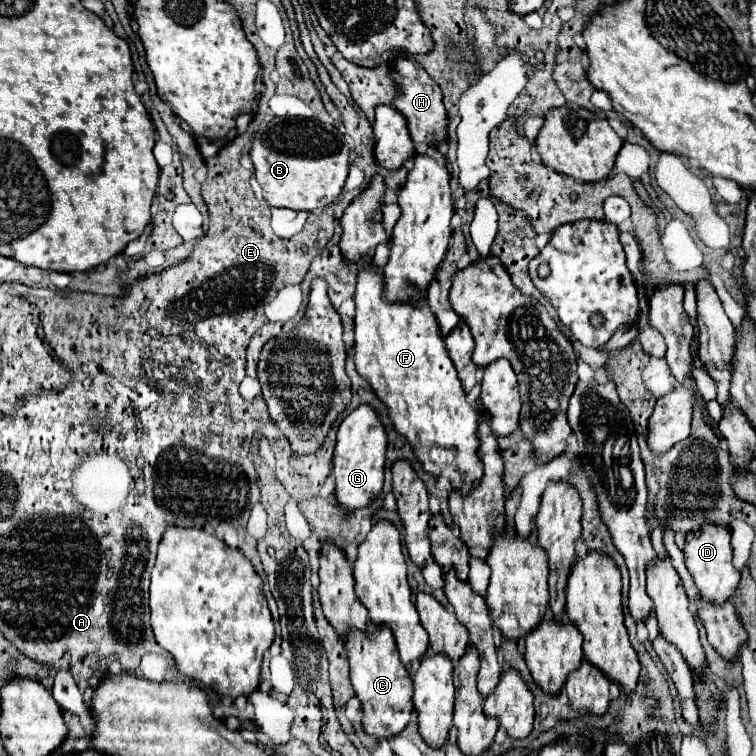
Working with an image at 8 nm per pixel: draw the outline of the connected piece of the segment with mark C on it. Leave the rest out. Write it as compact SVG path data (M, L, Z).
M370 629L368 635L358 635L358 631L350 633L346 639L346 653L350 661L350 679L356 691L356 697L362 703L362 727L374 739L388 739L404 731L412 715L412 679L402 667L398 659L398 651L394 647L394 637L390 631L374 631Z

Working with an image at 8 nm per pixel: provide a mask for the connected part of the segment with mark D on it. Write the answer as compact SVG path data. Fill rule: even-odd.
M710 525L702 527L700 531L688 533L686 535L686 547L684 547L684 557L686 557L686 567L694 577L696 587L700 589L700 595L708 599L714 605L722 605L738 589L740 581L740 571L732 565L732 545L730 545L730 531L722 525Z

